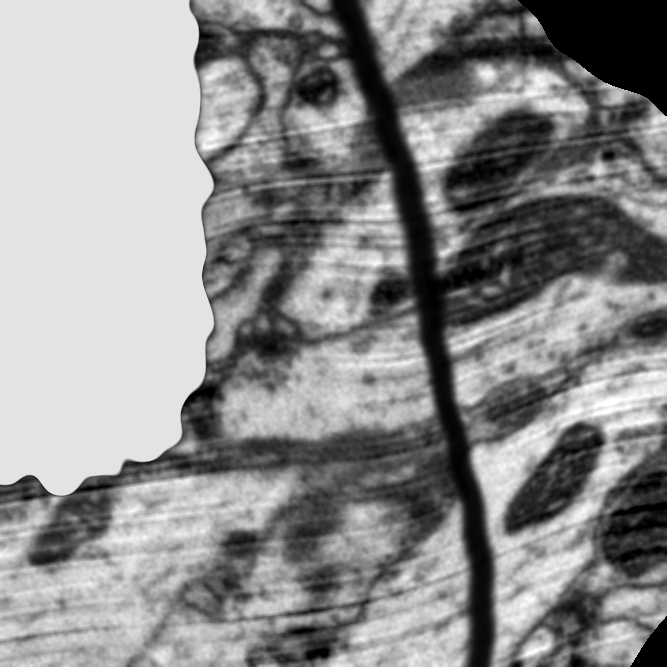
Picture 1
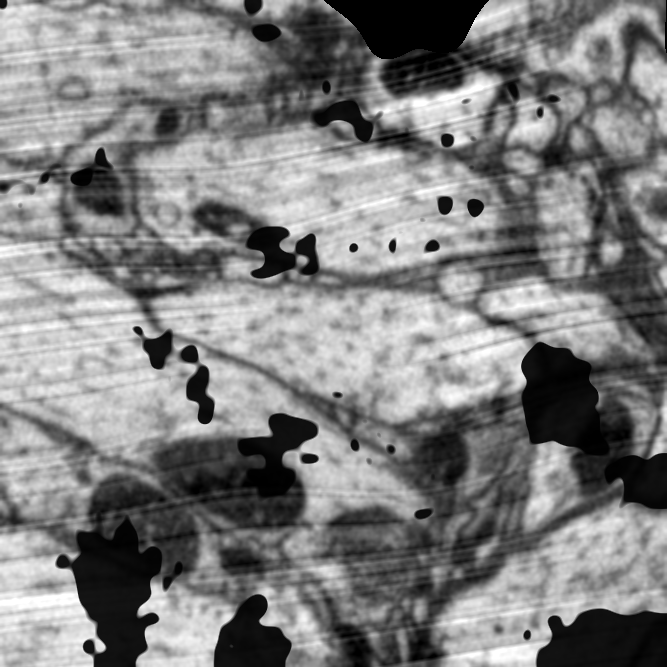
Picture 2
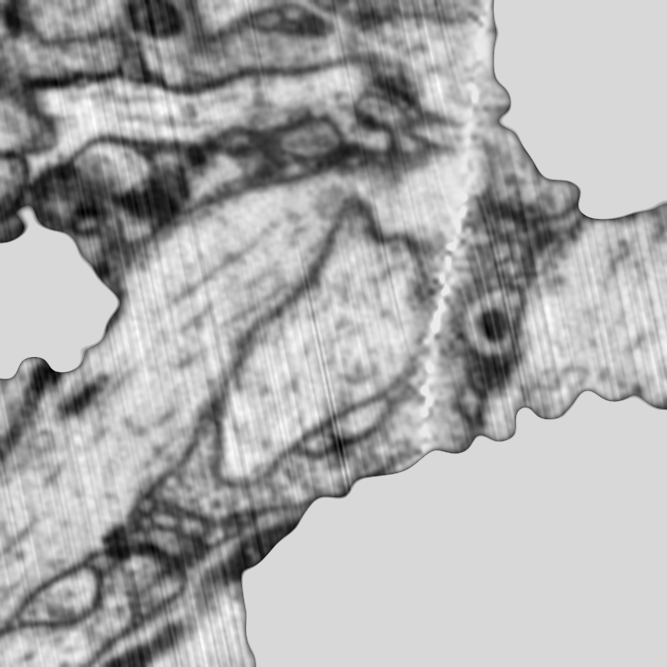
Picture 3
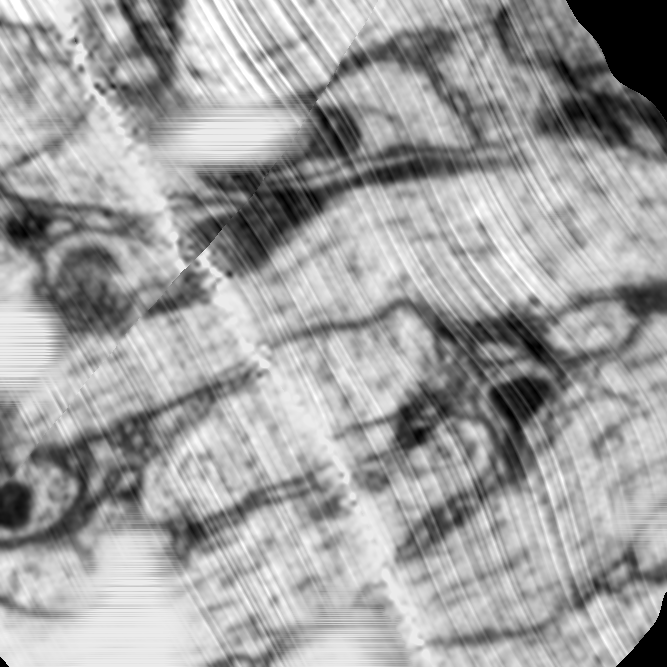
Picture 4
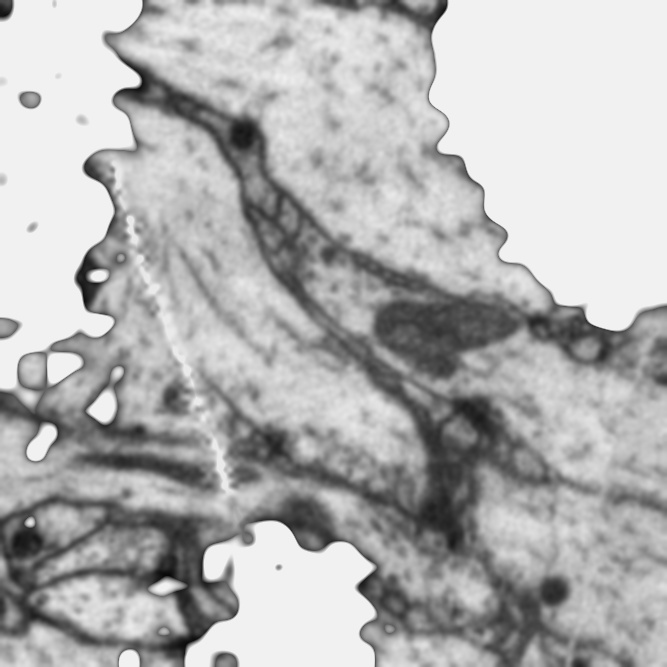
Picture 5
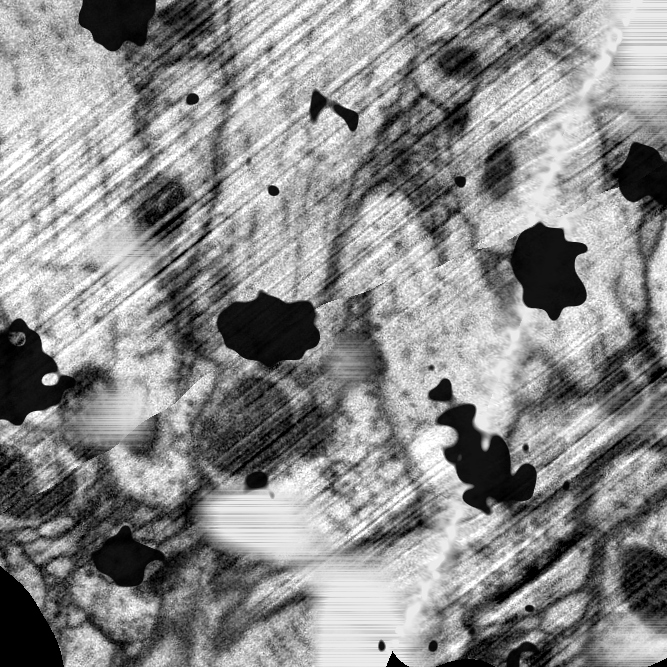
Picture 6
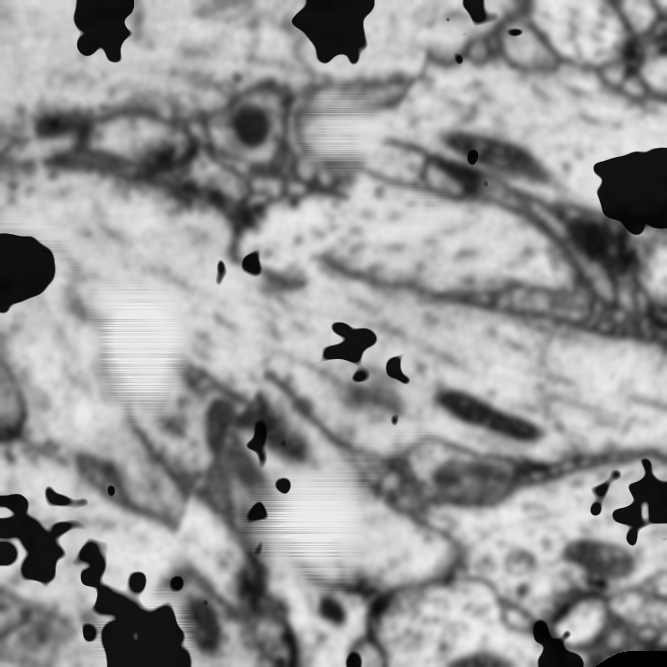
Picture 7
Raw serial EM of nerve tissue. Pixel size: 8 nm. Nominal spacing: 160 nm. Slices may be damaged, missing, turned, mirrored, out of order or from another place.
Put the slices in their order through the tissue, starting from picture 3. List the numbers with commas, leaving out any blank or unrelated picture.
3, 7, 4, 2, 6, 1, 5

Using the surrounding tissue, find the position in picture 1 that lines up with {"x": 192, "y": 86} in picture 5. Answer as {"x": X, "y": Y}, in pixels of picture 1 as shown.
{"x": 592, "y": 369}

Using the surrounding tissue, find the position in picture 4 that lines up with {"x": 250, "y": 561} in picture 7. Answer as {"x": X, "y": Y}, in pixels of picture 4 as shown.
{"x": 221, "y": 59}

